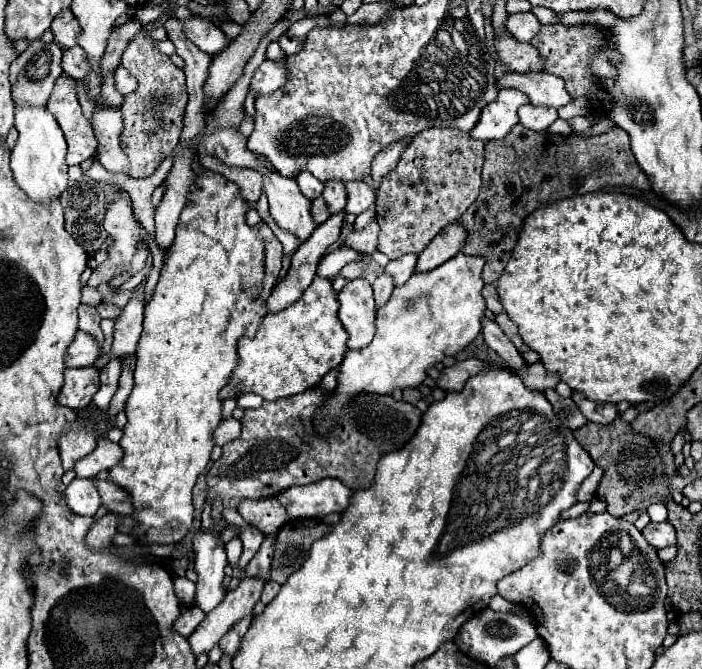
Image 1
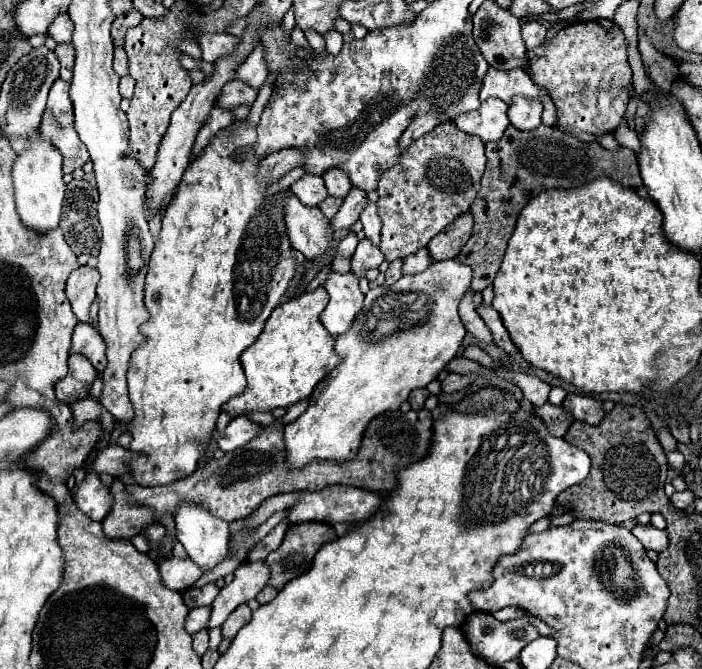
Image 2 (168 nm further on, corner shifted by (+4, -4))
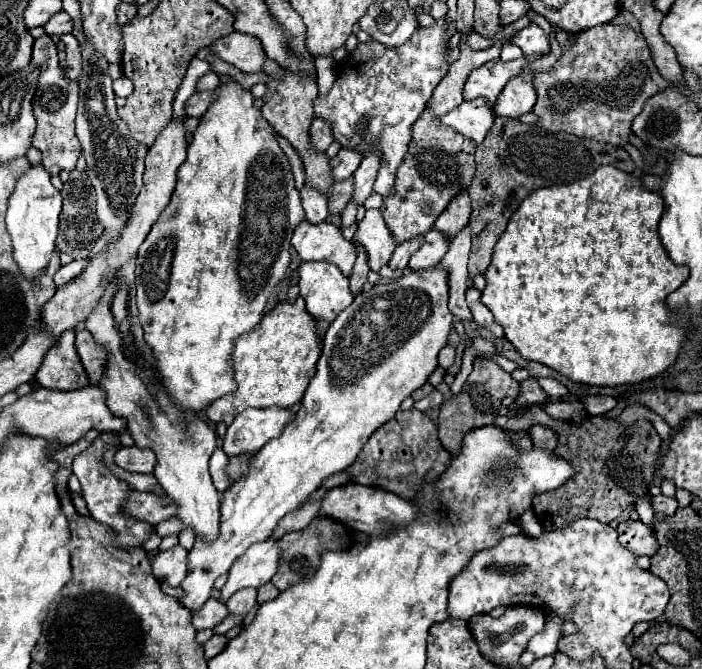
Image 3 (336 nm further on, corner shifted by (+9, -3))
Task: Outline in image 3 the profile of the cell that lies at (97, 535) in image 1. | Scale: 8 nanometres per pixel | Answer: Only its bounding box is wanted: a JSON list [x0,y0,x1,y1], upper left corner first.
[124,490,178,526]

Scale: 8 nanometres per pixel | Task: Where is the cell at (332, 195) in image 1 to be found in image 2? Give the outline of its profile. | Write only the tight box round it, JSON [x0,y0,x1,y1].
[323,169,351,199]

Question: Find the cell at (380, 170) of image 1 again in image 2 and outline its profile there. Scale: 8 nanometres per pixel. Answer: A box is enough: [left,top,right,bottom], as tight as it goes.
[399,115,439,153]

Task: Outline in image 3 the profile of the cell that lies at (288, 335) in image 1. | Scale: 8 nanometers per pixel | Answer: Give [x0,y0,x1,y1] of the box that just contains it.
[208,298,322,426]

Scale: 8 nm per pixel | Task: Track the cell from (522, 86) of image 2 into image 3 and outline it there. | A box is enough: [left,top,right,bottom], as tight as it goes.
[464,56,538,106]

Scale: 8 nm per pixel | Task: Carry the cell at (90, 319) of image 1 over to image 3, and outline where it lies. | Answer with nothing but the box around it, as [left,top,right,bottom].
[54,260,88,286]

